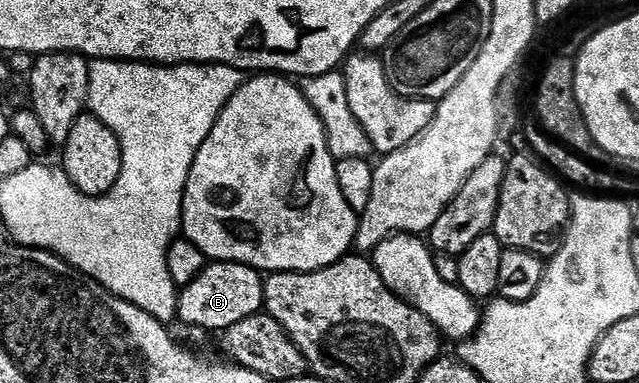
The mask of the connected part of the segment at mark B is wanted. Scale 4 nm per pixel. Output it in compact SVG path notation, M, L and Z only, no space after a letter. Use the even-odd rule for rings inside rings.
M211 261L200 274L180 290L180 322L198 330L224 332L248 316L263 313L266 305L266 283L263 275L239 262Z

